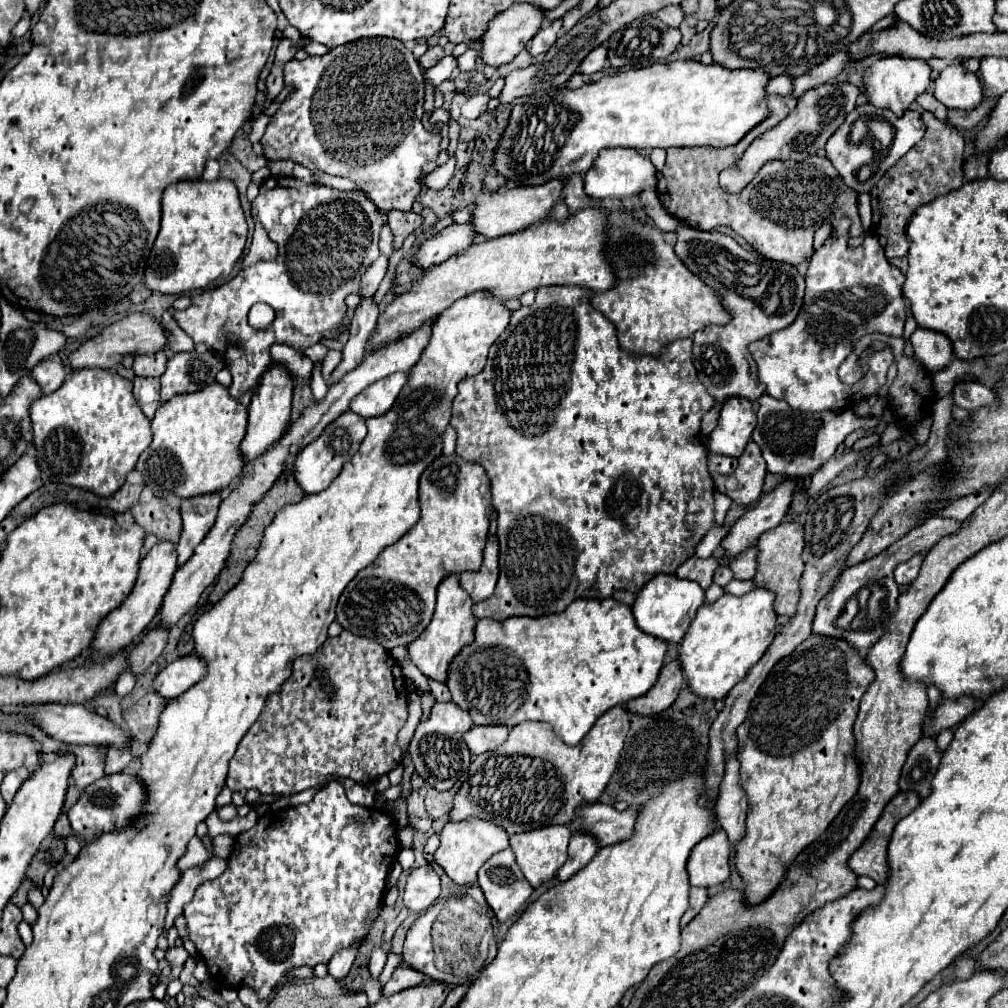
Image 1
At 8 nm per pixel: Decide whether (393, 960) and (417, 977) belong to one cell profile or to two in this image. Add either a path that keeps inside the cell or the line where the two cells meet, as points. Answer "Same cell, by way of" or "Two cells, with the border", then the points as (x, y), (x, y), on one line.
Two cells, with the border (382, 985), (386, 984), (391, 979), (392, 973), (395, 971), (395, 968), (398, 967), (399, 964), (403, 963)

